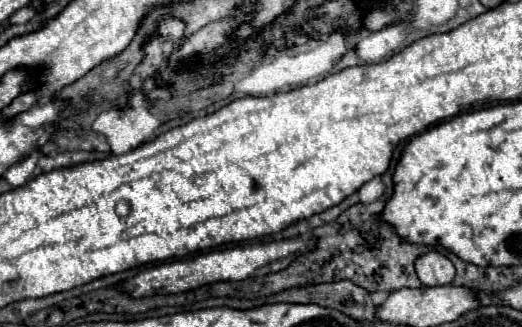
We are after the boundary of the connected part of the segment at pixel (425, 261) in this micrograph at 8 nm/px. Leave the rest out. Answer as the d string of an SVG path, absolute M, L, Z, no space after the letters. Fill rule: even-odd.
M430 250L418 256L416 274L424 286L444 286L454 280L456 270L444 254L440 254L438 250Z

